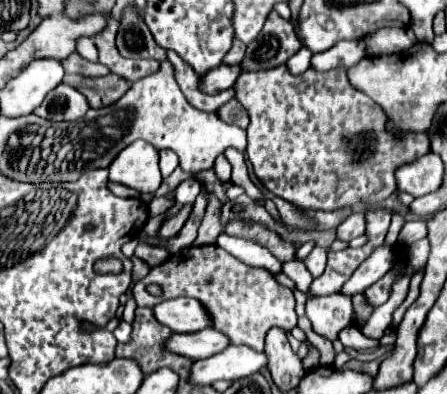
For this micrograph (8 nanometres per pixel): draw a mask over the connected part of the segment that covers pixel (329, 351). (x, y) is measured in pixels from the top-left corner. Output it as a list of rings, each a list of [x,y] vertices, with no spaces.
[[[312,333],[306,335],[308,341],[320,351],[320,363],[322,365],[332,365],[334,363],[334,357],[336,357],[336,351],[334,351],[334,345],[330,341],[322,341],[318,337],[312,337]]]

